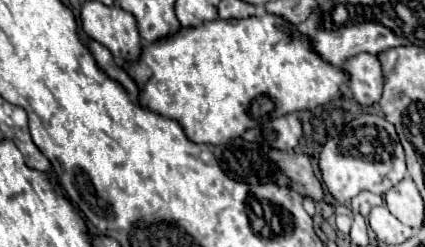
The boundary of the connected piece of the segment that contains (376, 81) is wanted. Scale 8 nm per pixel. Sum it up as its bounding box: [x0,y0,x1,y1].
[341,53,385,107]

